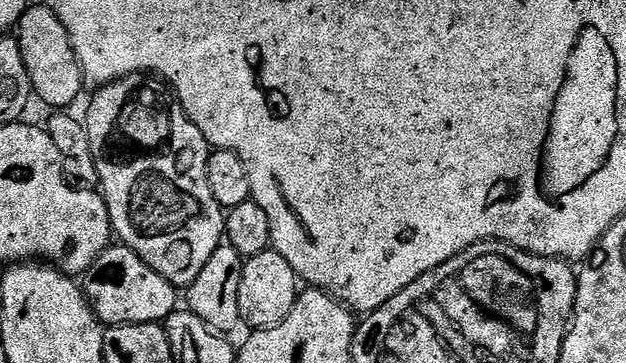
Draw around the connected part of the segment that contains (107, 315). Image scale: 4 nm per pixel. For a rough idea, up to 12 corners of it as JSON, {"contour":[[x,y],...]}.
{"contour":[[112,244],[82,275],[104,327],[166,323],[176,286]]}

